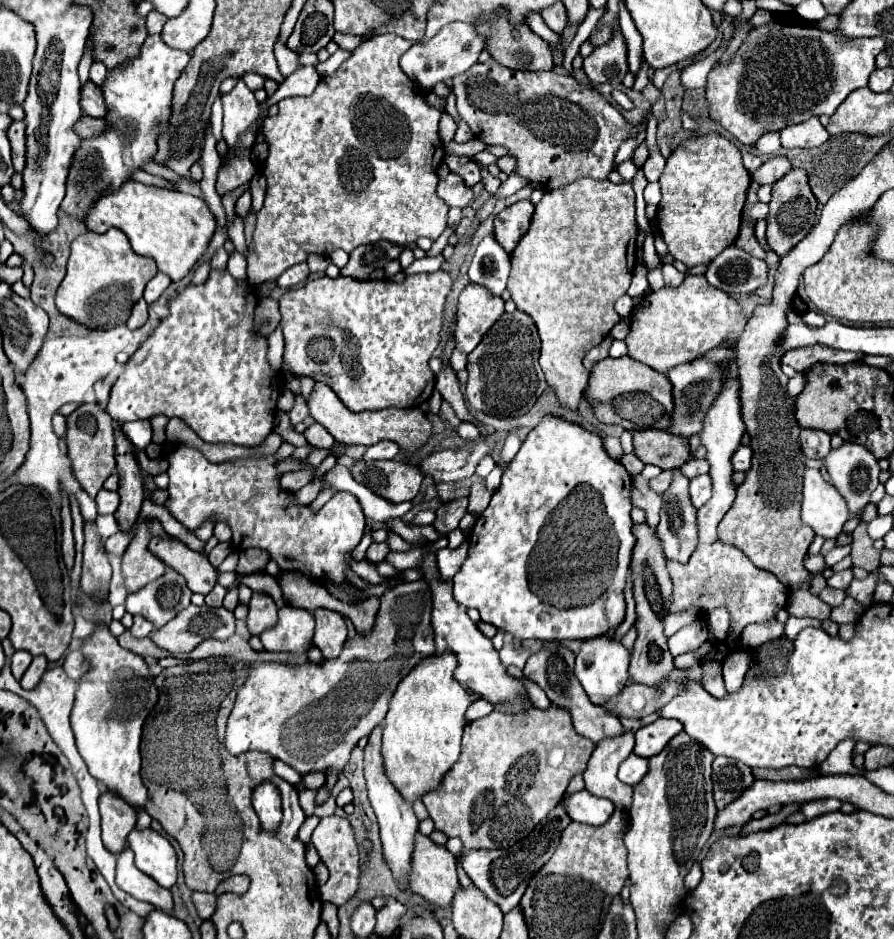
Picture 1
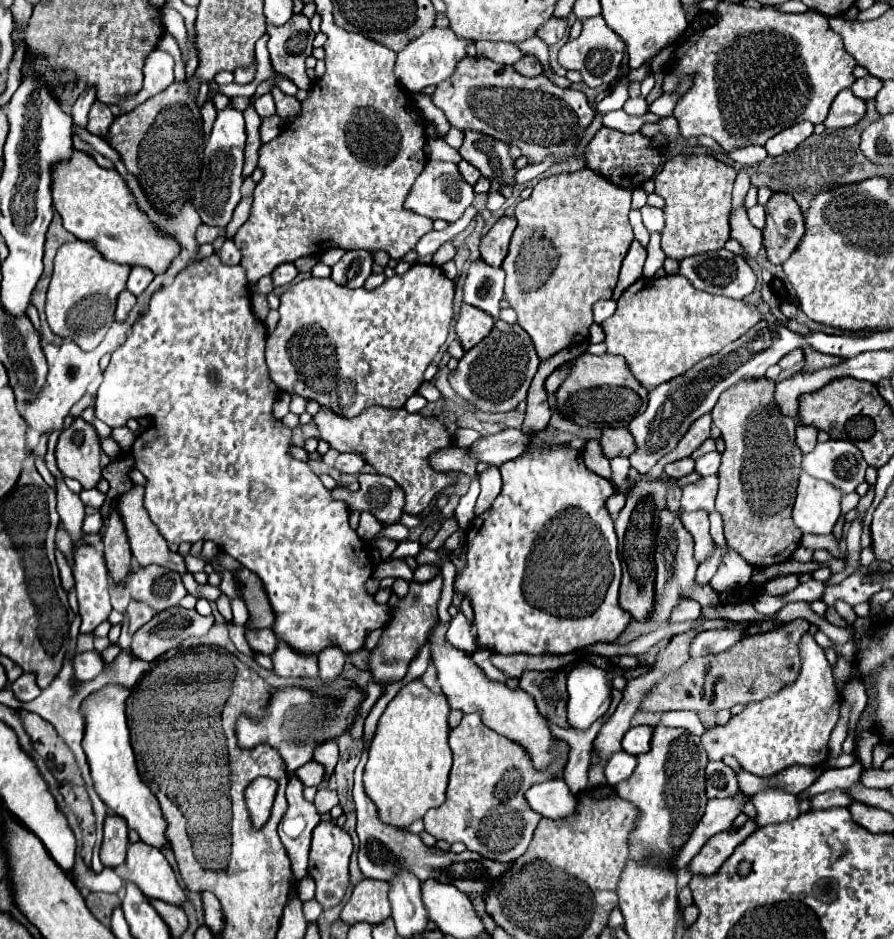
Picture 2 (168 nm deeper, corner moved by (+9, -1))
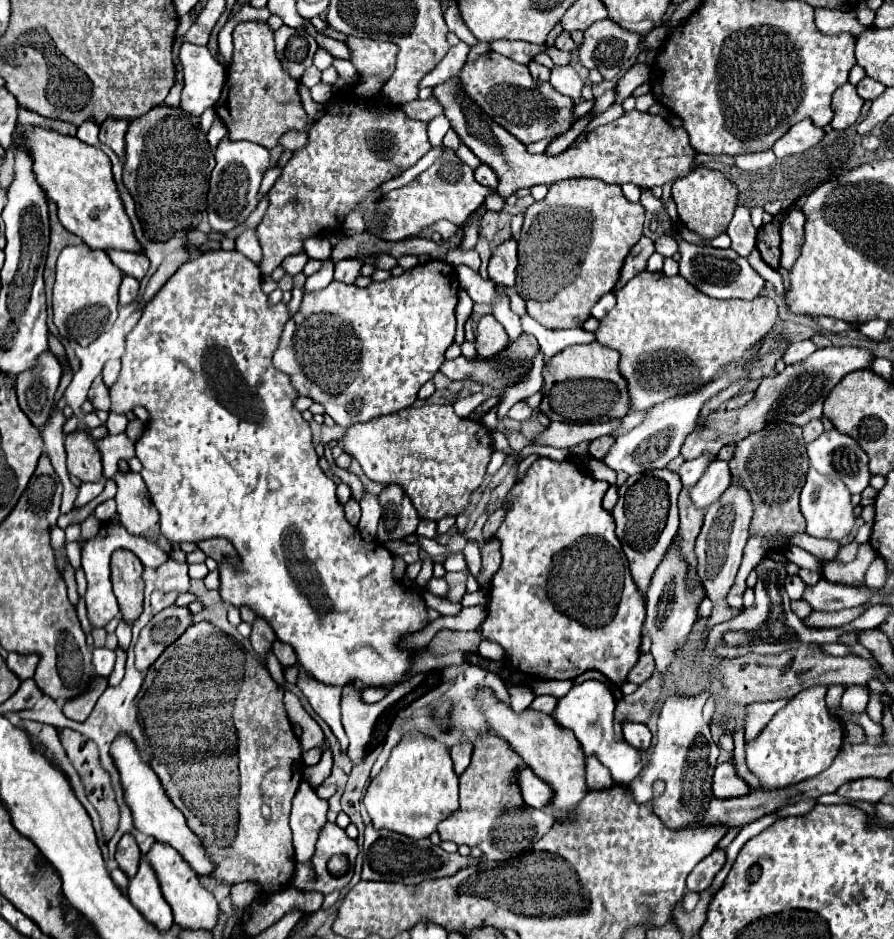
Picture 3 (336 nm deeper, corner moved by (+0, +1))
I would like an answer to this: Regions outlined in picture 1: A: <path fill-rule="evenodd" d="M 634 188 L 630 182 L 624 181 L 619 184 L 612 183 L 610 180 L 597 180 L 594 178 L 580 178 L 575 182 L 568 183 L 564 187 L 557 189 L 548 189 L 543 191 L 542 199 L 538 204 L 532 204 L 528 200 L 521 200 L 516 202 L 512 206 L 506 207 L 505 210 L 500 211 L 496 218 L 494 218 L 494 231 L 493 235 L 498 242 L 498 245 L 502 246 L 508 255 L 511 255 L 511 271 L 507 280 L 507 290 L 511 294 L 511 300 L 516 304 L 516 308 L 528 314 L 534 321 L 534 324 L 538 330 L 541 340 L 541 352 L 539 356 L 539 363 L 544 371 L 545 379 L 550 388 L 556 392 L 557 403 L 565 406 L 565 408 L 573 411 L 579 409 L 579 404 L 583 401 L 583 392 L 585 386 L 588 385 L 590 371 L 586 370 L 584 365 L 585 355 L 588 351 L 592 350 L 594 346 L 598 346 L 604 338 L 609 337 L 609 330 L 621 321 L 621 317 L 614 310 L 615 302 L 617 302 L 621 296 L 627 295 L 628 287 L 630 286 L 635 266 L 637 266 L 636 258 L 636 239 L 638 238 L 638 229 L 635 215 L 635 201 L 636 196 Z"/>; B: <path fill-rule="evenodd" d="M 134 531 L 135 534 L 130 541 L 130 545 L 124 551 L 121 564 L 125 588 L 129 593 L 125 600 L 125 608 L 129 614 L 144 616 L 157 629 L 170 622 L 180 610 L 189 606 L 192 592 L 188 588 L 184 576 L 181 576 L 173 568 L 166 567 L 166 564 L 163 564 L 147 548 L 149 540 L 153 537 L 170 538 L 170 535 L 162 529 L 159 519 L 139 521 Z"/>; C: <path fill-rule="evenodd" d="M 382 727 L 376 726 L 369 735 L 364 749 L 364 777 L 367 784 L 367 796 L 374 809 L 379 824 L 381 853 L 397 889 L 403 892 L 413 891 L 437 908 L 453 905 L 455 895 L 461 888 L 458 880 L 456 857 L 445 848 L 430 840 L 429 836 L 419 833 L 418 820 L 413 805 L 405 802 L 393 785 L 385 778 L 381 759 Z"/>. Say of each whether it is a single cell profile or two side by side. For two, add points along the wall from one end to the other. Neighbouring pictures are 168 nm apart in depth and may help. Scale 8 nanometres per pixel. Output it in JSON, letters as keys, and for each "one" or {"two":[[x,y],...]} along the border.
{"A":{"two":[[534,204],[528,229],[521,236],[511,254]]},"B":{"two":[[167,567],[153,580],[129,593]]},"C":{"two":[[418,833],[414,836],[414,851],[410,864],[409,884],[411,890]]}}

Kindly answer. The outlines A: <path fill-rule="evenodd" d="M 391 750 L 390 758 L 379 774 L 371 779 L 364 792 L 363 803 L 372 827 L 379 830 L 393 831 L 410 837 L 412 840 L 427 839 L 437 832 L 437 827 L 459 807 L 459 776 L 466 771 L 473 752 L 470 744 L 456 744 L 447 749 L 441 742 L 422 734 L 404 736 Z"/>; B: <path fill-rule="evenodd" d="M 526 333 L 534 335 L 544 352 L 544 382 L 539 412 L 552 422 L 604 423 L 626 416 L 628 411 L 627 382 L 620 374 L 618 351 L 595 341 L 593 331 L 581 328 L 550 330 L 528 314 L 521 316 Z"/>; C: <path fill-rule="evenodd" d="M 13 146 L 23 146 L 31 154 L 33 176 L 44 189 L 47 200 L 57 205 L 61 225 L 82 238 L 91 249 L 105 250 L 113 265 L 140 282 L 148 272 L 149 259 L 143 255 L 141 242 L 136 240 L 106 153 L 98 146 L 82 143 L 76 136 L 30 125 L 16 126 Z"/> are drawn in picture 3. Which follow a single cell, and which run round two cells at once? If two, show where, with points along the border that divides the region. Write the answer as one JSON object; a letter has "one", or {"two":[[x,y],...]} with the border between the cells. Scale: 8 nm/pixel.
{"A":{"two":[[449,750],[453,770],[459,775]]},"B":{"two":[[594,340],[586,343],[569,344],[545,362]]},"C":{"two":[[104,249],[112,247],[142,253]]}}

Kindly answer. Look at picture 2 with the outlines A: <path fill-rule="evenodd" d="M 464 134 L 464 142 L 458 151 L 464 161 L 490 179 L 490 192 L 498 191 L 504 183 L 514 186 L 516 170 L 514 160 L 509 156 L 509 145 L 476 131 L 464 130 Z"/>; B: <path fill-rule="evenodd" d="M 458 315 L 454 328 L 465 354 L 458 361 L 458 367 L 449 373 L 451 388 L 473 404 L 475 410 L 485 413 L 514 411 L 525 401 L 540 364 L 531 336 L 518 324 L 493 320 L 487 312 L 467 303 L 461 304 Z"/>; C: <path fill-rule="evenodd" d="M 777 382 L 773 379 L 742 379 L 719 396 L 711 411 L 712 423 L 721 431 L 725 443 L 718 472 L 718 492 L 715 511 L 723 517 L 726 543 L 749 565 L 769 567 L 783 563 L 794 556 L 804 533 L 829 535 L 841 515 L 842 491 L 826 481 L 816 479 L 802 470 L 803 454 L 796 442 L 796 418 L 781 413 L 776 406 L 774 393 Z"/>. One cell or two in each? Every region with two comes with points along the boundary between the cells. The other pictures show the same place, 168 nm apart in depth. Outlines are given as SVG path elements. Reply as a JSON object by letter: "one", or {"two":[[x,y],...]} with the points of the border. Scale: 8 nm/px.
{"A":"one","B":{"two":[[495,320],[490,331],[465,352]]},"C":{"two":[[803,471],[797,480],[795,498],[791,510],[794,524],[803,533]]}}

